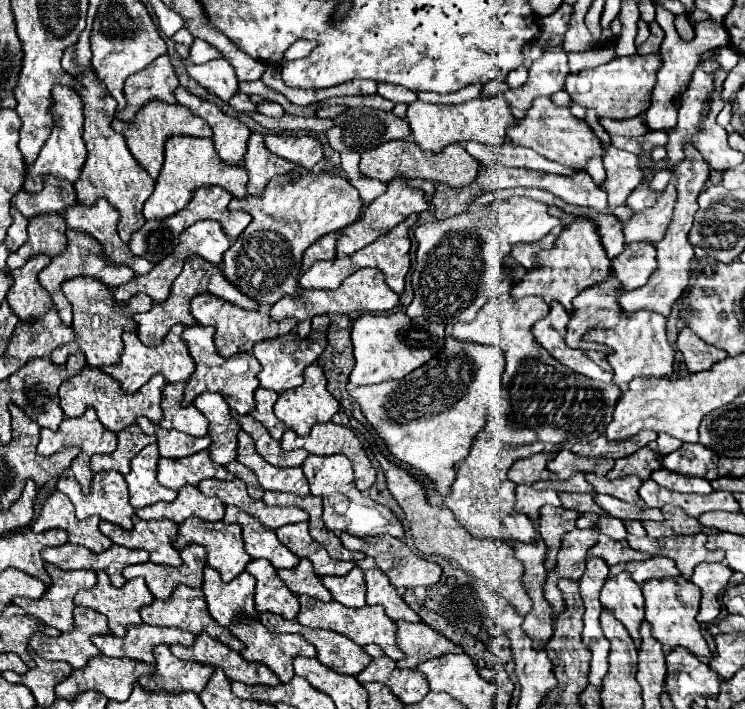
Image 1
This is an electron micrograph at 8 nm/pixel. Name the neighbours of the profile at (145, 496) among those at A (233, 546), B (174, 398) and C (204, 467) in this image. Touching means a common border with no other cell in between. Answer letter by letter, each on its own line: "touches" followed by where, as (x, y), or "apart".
A: apart
B: apart
C: touches (158, 481)

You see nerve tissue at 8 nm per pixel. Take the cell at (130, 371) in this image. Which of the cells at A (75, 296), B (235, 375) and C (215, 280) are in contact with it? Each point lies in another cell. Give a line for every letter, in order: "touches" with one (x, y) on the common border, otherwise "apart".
A: touches (121, 351)
B: touches (188, 353)
C: touches (164, 336)

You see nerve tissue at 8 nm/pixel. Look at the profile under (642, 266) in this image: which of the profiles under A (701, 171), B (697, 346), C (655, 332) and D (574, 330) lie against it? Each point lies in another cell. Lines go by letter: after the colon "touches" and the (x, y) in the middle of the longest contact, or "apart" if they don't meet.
A: touches (650, 274)
B: apart
C: apart
D: touches (615, 281)

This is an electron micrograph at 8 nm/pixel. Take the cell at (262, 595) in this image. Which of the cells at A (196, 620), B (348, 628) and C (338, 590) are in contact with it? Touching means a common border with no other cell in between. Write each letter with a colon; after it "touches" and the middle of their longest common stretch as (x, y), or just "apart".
A: apart
B: touches (299, 607)
C: apart

